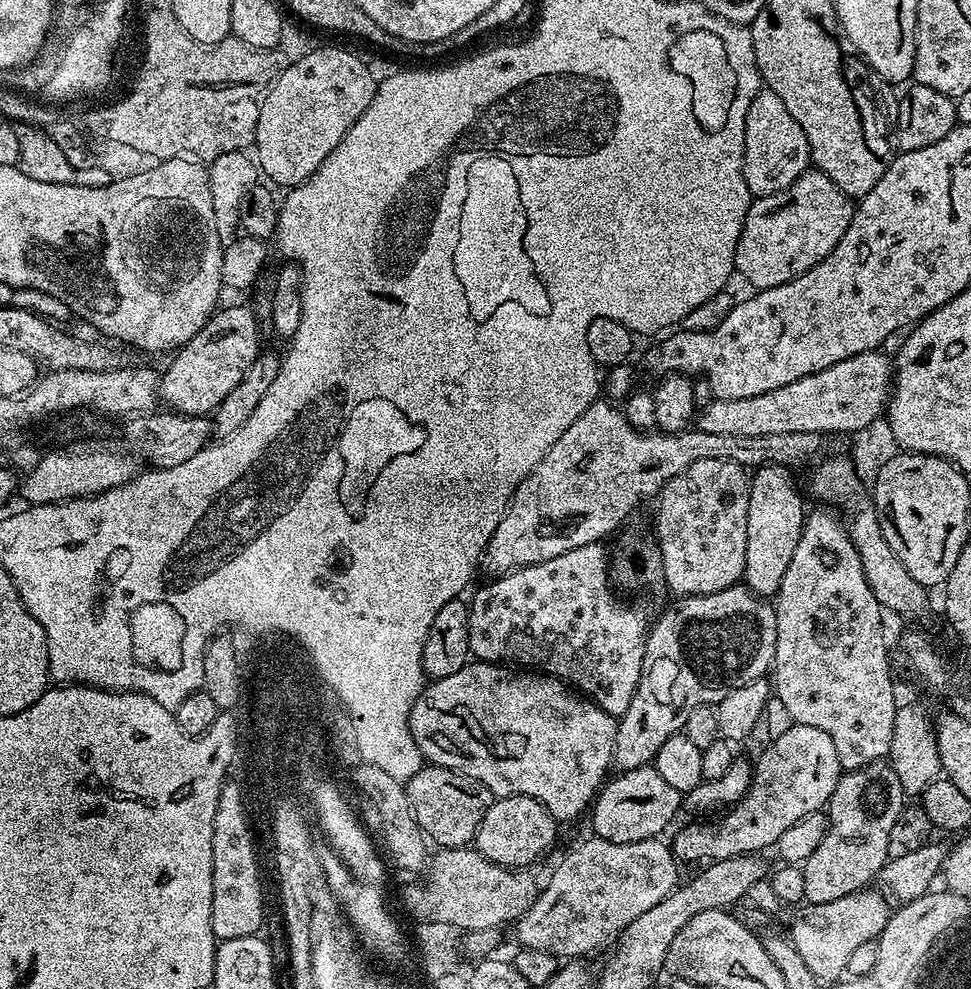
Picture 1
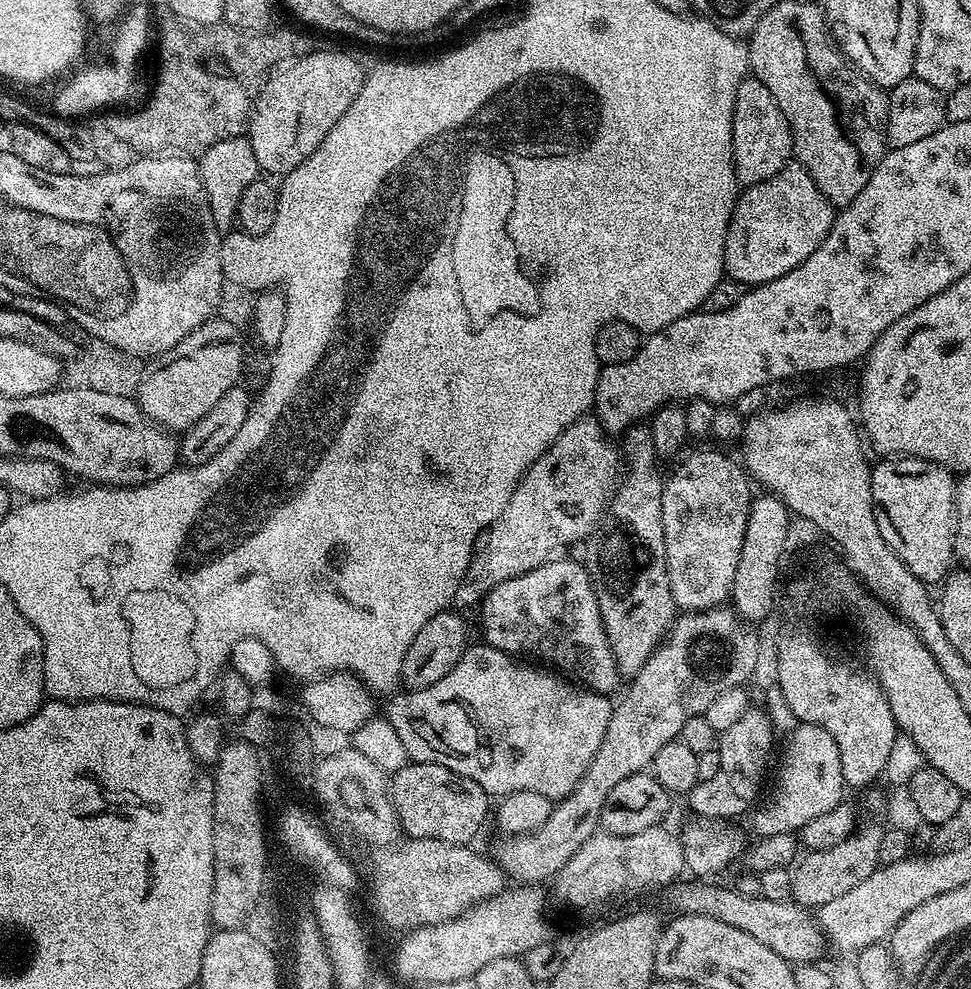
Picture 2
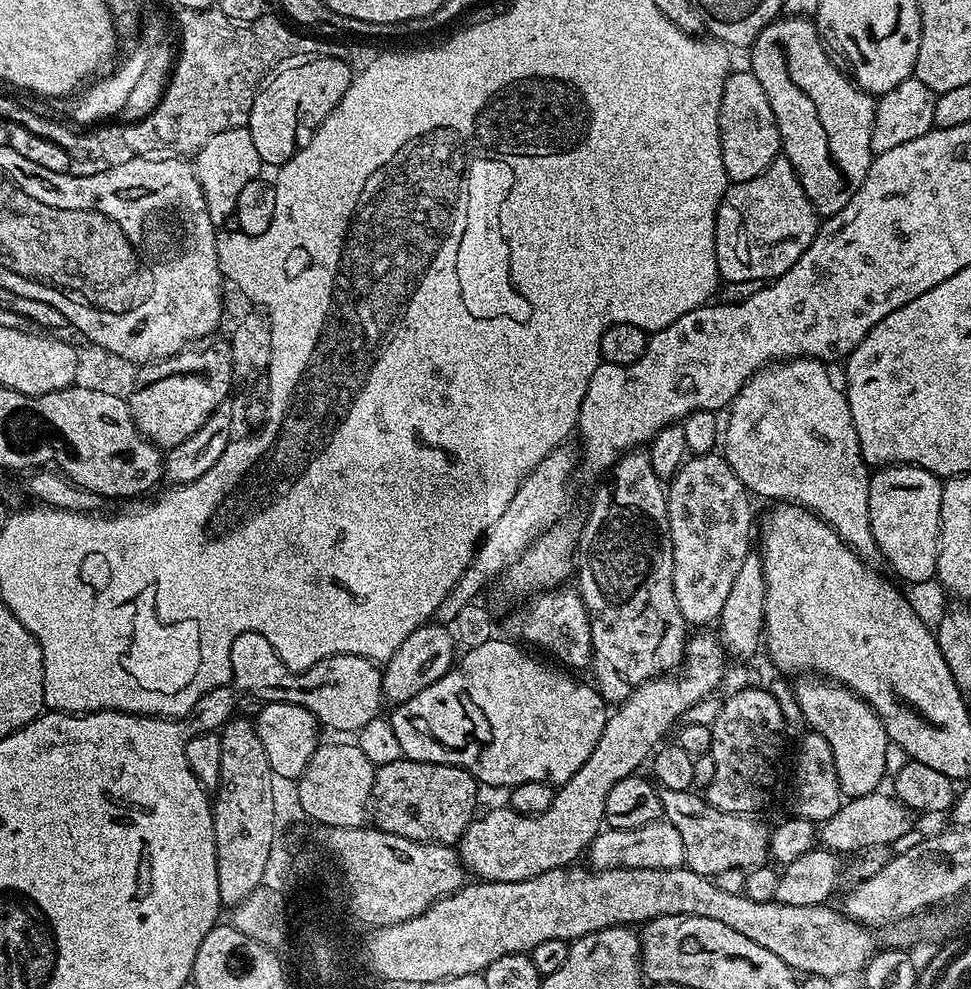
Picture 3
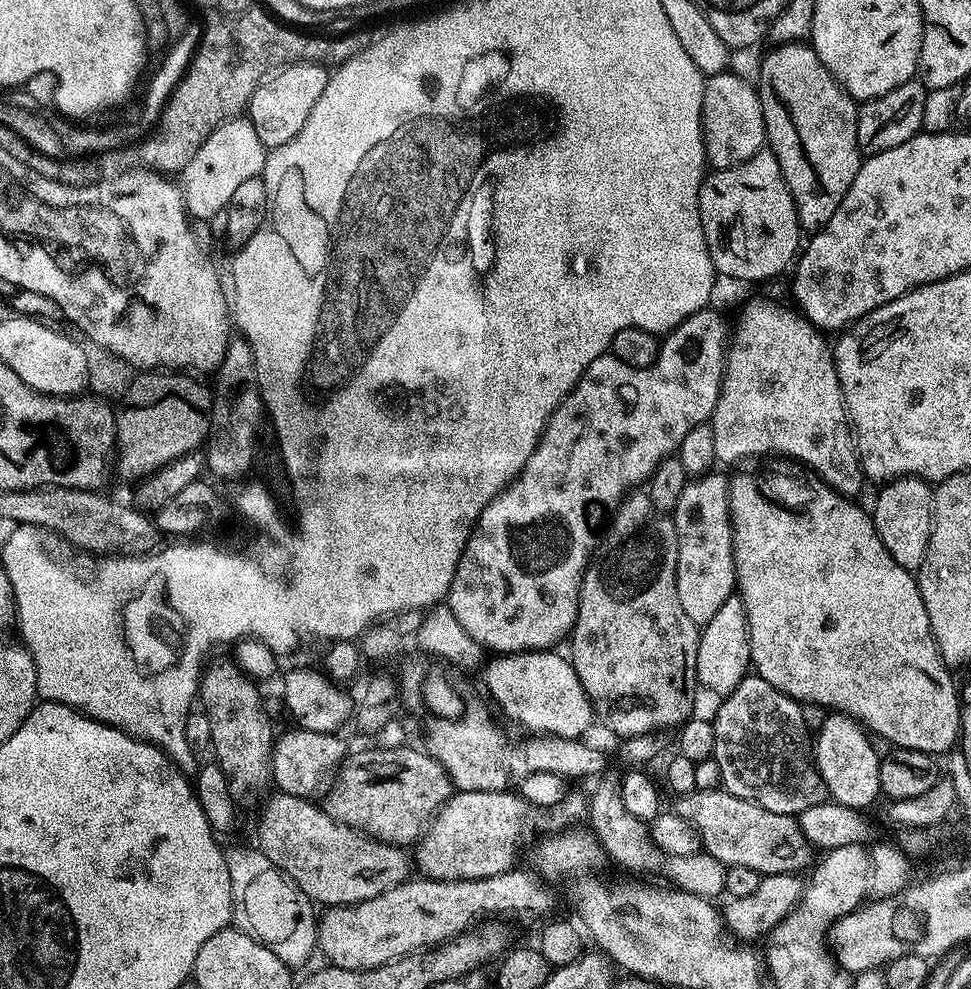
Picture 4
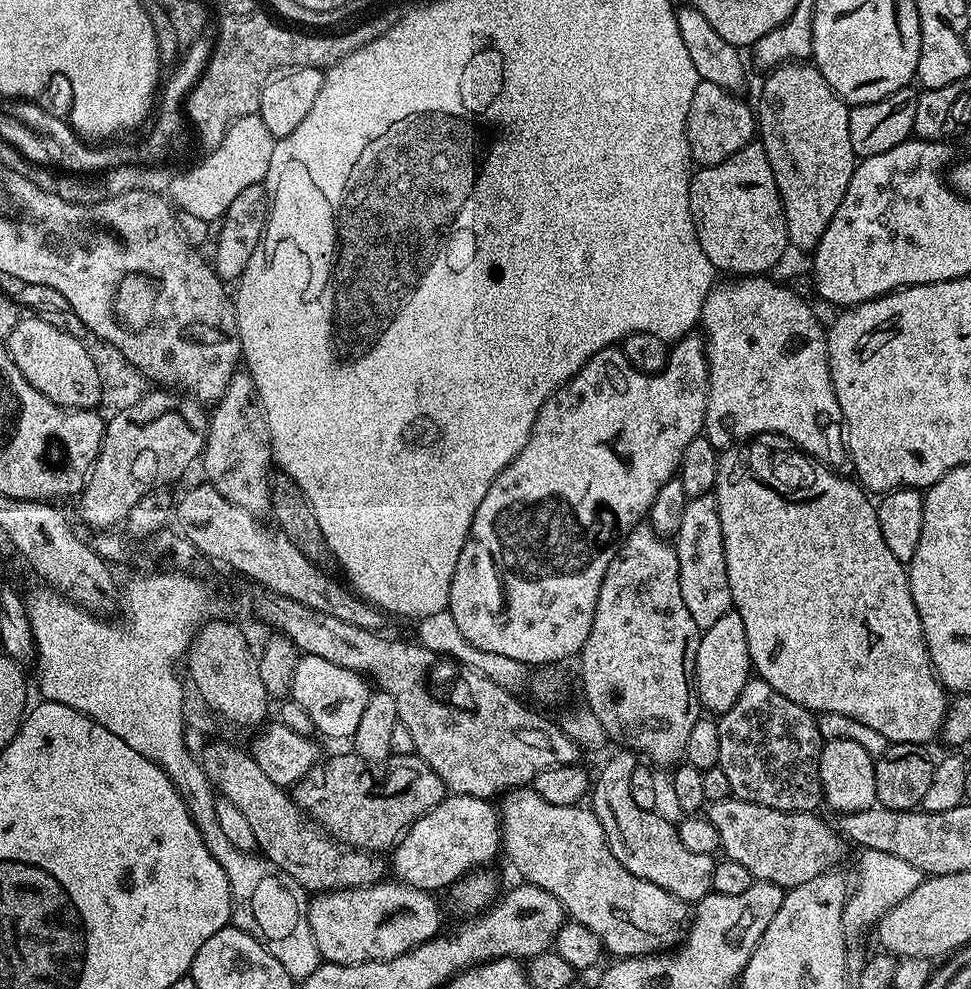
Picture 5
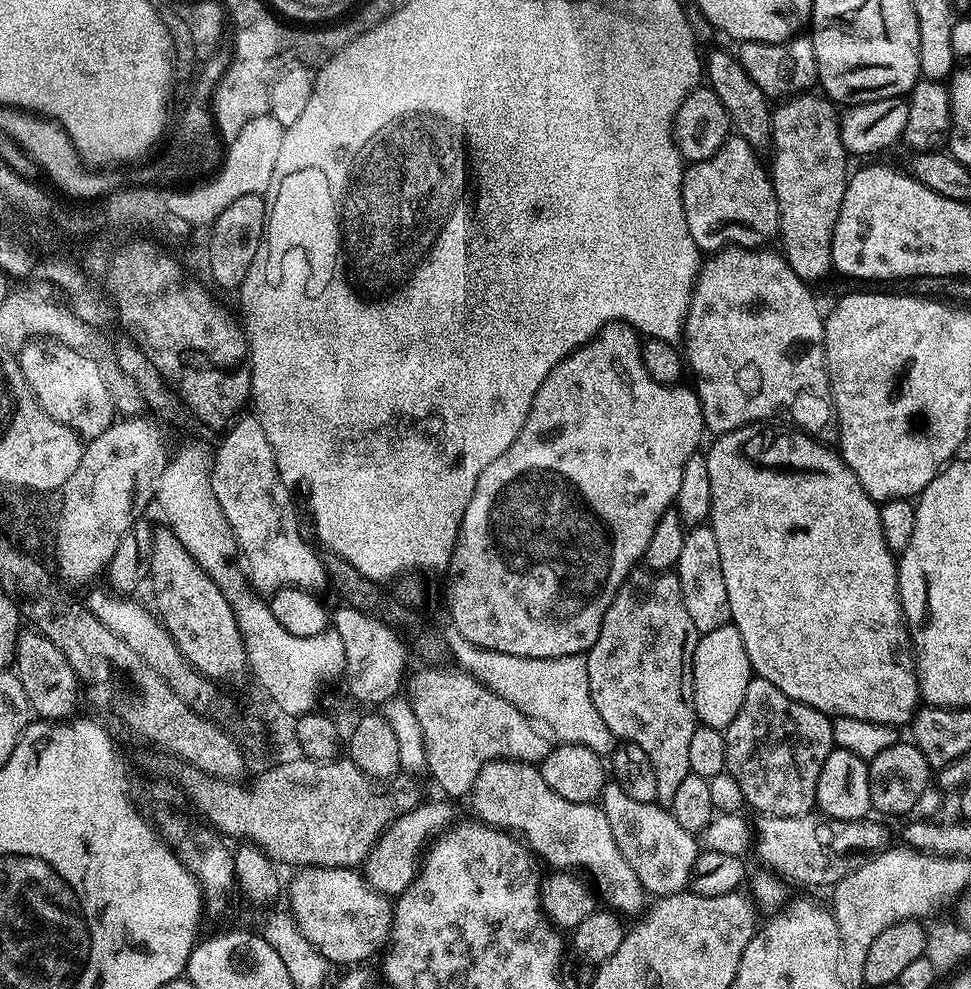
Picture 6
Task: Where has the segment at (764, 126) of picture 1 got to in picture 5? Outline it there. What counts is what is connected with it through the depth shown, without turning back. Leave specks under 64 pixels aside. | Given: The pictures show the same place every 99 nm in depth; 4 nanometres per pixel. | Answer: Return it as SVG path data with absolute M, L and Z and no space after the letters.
M701 80L694 90L694 99L690 102L690 114L686 122L688 145L692 151L693 161L697 165L709 168L718 162L726 162L738 150L753 143L758 132L758 120L754 108L734 92L728 92L714 82Z

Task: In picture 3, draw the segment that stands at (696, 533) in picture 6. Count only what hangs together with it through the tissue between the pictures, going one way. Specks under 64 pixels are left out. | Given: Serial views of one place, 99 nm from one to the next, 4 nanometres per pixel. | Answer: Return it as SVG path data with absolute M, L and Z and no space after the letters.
M715 451L685 459L684 465L667 485L666 495L674 550L674 598L678 598L678 610L682 610L682 618L689 626L715 625L722 614L722 606L726 606L730 589L734 586L734 577L750 554L751 548L748 547L754 544L753 497L742 486L738 474L734 474L731 466L724 461L723 455Z

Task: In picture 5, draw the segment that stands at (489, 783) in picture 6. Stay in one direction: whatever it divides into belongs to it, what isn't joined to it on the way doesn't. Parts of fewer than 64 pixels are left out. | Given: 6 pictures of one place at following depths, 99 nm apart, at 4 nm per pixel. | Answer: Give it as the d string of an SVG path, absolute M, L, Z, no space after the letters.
M523 786L504 792L498 811L502 852L508 855L509 862L516 867L519 879L534 886L542 886L542 890L550 890L550 894L562 902L565 913L573 921L592 930L603 947L609 953L613 952L613 957L650 956L671 949L681 939L690 920L689 905L674 894L662 890L662 886L654 886L654 882L646 882L646 878L630 874L630 870L626 870L626 866L614 858L602 824L591 807L574 804L554 806L554 802L546 802L546 798L539 796L531 786Z

